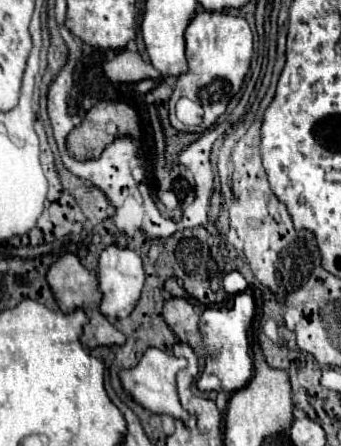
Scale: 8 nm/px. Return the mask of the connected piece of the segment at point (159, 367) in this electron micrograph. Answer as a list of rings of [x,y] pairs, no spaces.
[[[147,348],[143,358],[139,360],[139,364],[135,368],[121,370],[119,378],[121,378],[124,390],[127,390],[133,396],[133,400],[137,404],[141,404],[143,408],[151,410],[153,414],[167,414],[171,418],[179,418],[179,420],[187,422],[189,414],[181,408],[177,388],[175,388],[175,374],[183,366],[187,366],[185,358],[177,358],[171,352],[163,352],[159,348]]]

